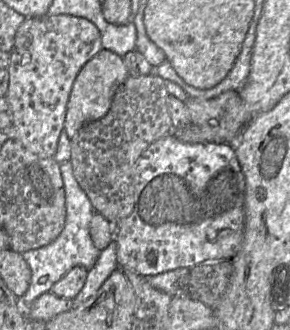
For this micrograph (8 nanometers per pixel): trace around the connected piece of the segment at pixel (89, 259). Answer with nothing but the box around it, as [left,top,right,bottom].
[18,161,101,312]

